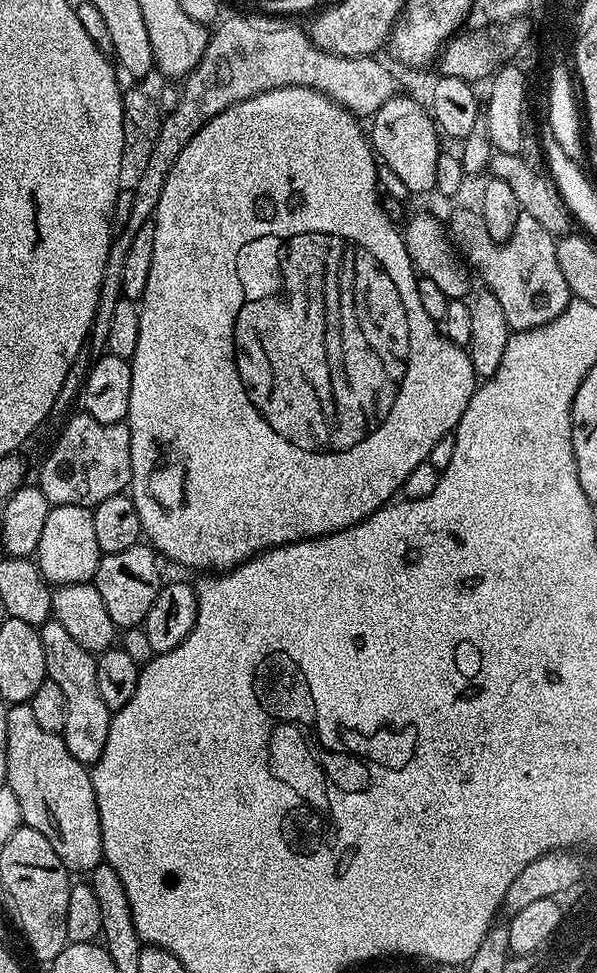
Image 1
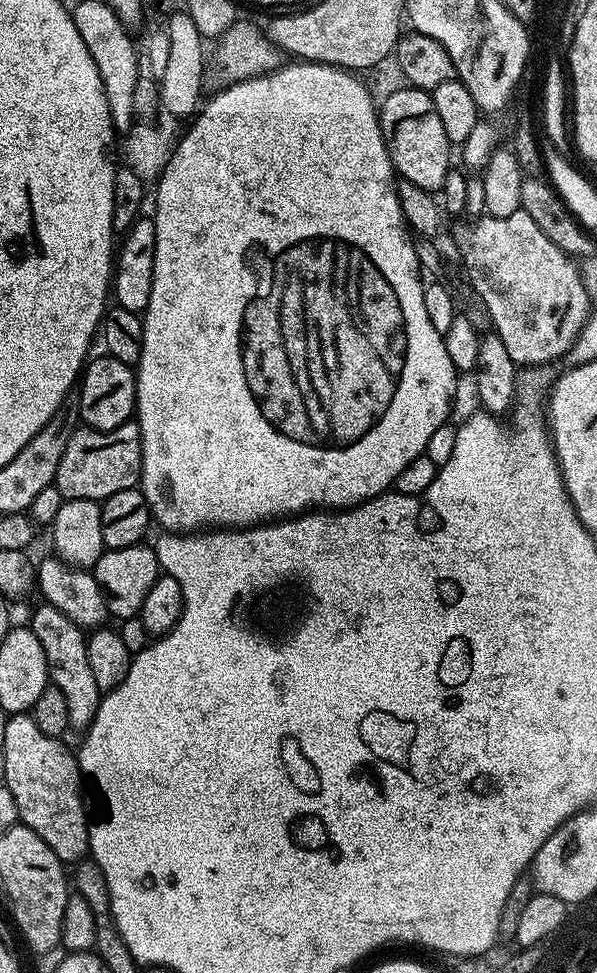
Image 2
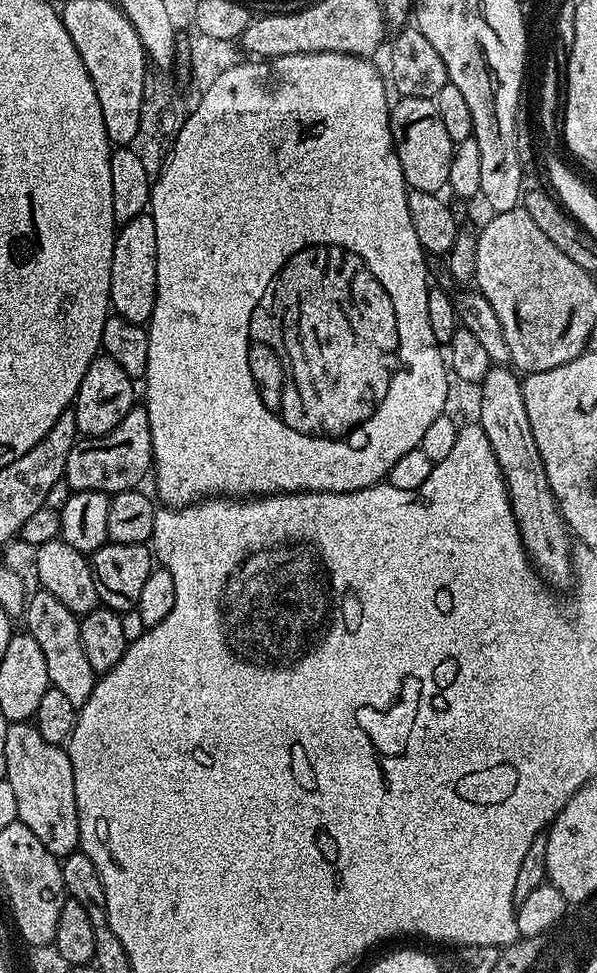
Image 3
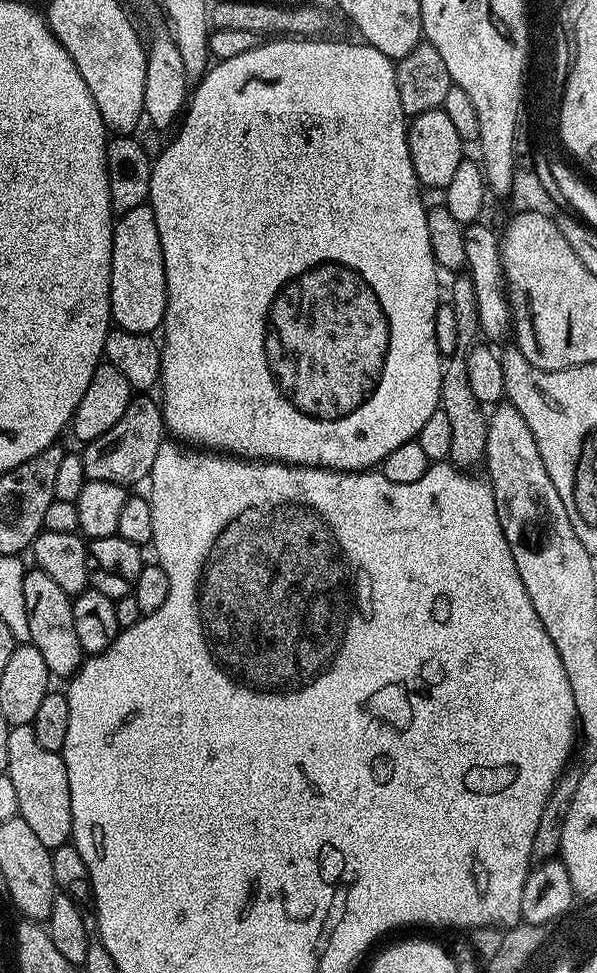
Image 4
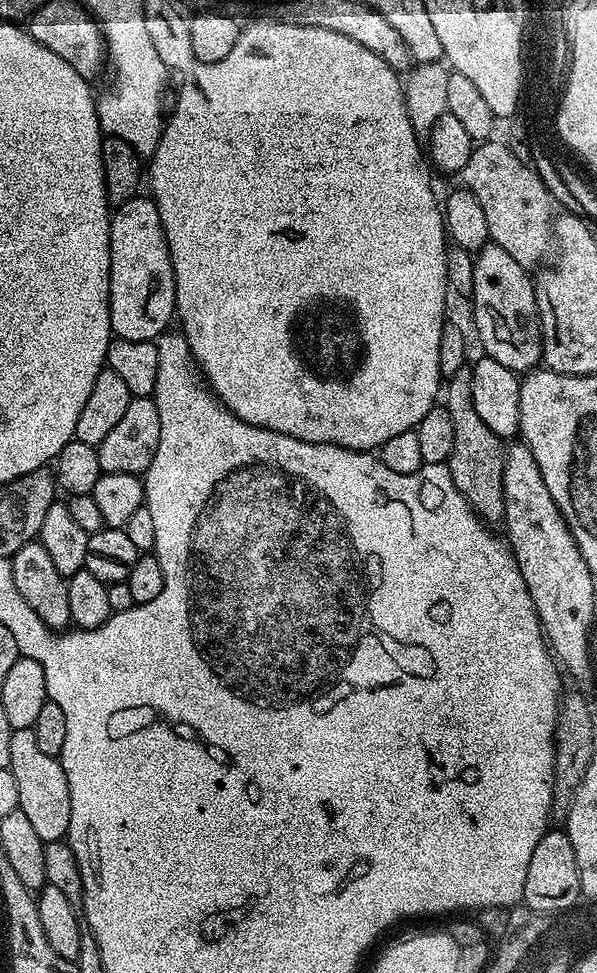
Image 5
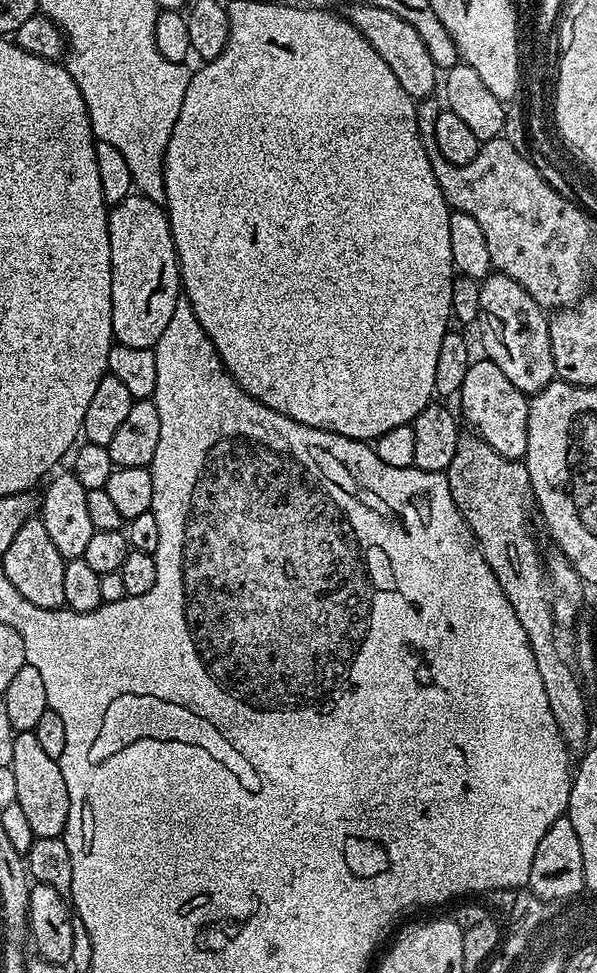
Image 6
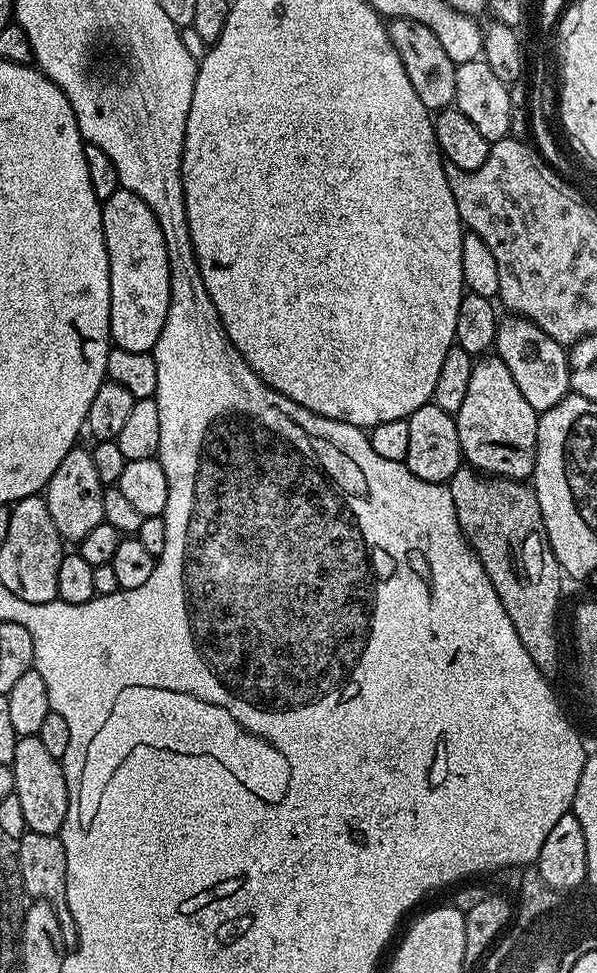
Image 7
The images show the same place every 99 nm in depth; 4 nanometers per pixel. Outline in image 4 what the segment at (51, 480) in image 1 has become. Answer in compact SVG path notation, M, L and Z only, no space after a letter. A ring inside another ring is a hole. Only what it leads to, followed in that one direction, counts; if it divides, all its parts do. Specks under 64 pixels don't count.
M148 394L133 395L126 414L122 414L122 418L118 418L118 422L114 422L106 434L83 445L82 466L88 479L133 486L151 473L154 458L158 458L158 446L162 446L166 439L166 429L164 409L150 397Z

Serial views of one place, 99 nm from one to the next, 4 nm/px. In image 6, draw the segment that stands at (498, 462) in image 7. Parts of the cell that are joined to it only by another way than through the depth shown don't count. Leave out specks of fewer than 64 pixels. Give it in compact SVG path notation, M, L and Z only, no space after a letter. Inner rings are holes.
M487 358L480 360L473 359L469 363L466 370L466 378L462 381L458 393L458 401L460 400L459 415L462 417L463 423L469 424L471 431L483 438L486 446L492 446L498 454L502 454L502 458L510 458L511 460L523 460L526 454L526 422L528 421L528 402L529 397L522 390L514 386L509 378L498 370L498 366Z

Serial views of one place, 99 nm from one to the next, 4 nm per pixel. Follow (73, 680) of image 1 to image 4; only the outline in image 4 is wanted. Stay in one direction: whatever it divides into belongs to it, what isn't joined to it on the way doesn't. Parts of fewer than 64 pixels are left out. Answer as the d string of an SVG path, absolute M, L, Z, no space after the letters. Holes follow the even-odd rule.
M32 566L22 578L22 598L26 598L28 640L41 652L42 658L46 658L46 666L53 677L70 678L86 659L74 630L73 597L68 596L66 590L62 590L62 586L50 578L50 574Z

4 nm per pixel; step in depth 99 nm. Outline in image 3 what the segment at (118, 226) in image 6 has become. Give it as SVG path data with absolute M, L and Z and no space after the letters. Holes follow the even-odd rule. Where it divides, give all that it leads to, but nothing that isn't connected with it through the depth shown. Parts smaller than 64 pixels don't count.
M150 214L130 218L130 222L119 225L114 242L114 258L110 266L110 308L113 313L126 322L147 325L154 310L156 297L156 279L158 278L158 238L154 234L154 218Z

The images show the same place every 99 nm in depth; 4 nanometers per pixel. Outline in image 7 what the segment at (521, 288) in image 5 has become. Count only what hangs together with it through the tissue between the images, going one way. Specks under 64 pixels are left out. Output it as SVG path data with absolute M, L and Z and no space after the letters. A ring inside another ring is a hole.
M508 316L497 325L496 355L506 363L523 398L538 414L552 409L569 395L569 362L565 345L550 338L544 330L524 317Z

